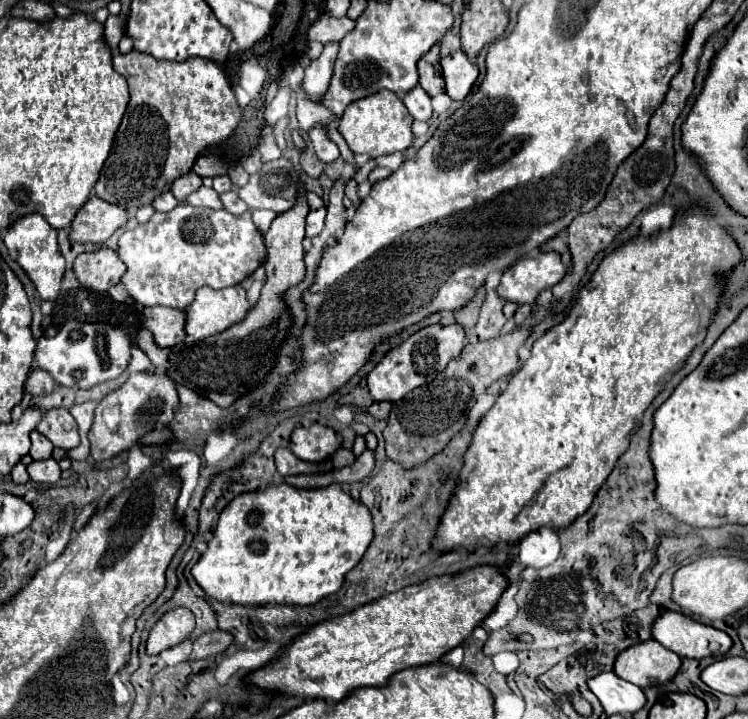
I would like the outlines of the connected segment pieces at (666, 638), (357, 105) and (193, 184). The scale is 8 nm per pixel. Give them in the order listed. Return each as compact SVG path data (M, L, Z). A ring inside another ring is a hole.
M664 612L652 626L652 638L682 658L712 656L710 644L718 644L718 654L726 654L732 640L726 632L700 624L682 612Z
M380 90L372 96L366 96L364 100L356 100L354 104L350 104L338 122L338 132L344 136L346 144L354 154L378 158L394 152L404 152L410 148L414 140L410 130L412 120L412 114L396 94L392 94L390 90Z
M188 172L184 178L178 178L172 184L172 194L176 196L178 202L184 202L186 196L196 192L200 186L202 186L202 178L198 174L194 174L194 172Z

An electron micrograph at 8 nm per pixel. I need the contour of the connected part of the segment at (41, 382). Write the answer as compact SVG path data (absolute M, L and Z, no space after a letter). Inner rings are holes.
M34 370L28 380L26 380L26 390L32 394L32 396L44 396L44 394L50 394L54 390L54 382L52 382L52 376L44 370Z

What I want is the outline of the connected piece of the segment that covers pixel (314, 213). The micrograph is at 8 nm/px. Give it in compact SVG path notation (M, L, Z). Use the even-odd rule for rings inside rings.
M318 208L318 210L310 210L308 218L306 218L306 236L312 238L316 234L322 232L324 228L324 216L326 216L326 208Z

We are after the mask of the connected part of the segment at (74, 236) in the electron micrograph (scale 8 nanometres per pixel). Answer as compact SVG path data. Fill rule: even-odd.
M90 196L88 202L78 210L78 214L72 220L70 240L80 244L104 242L124 224L126 224L124 208L100 202L100 198Z

